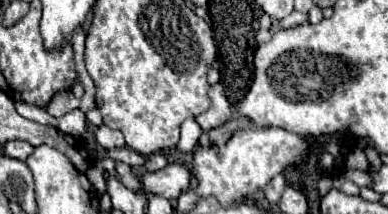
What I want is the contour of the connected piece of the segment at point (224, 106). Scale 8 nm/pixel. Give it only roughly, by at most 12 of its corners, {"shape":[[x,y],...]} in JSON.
{"shape":[[221,83],[209,87],[211,107],[195,121],[203,131],[231,117]]}

